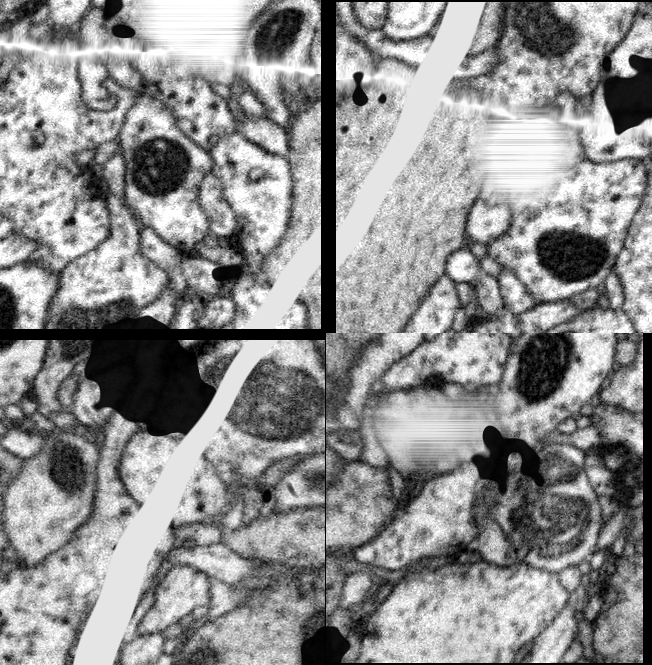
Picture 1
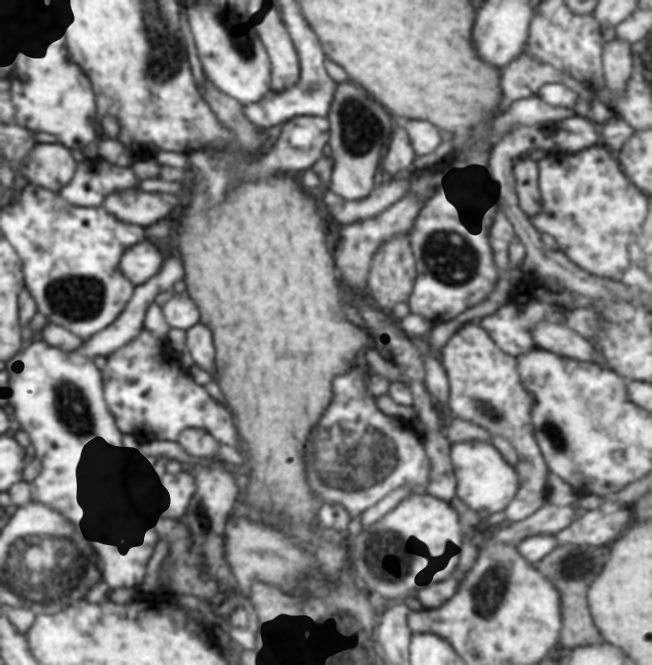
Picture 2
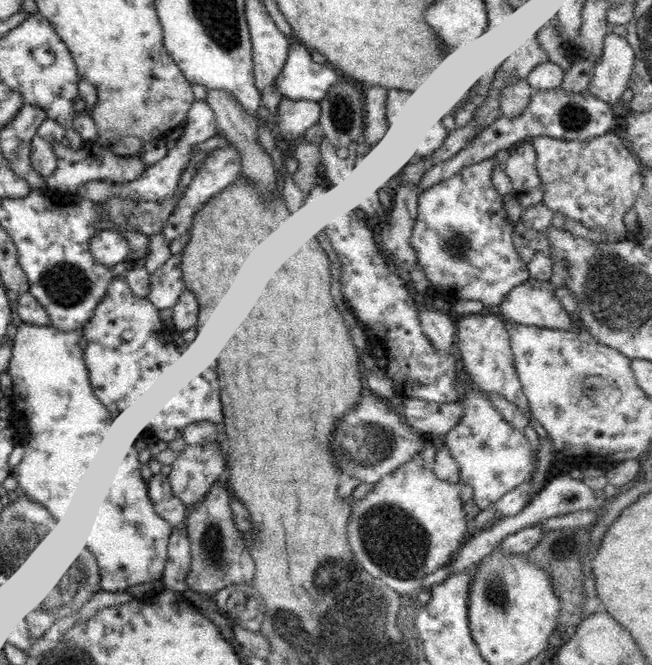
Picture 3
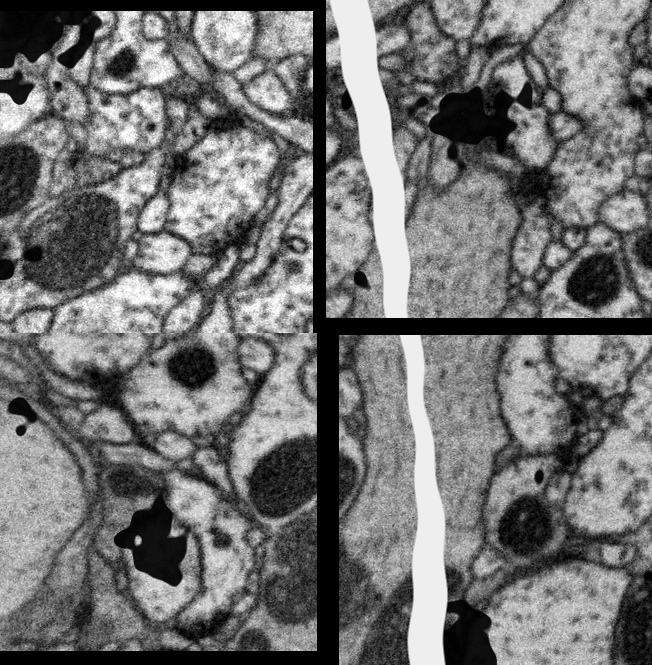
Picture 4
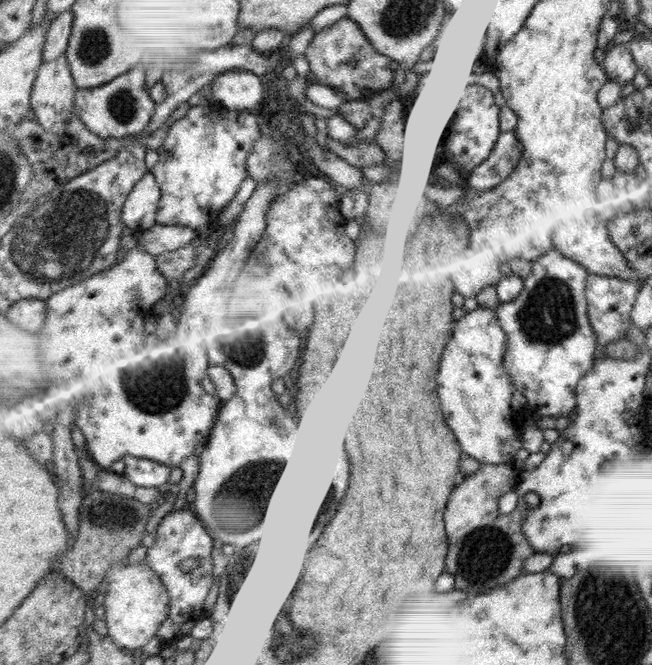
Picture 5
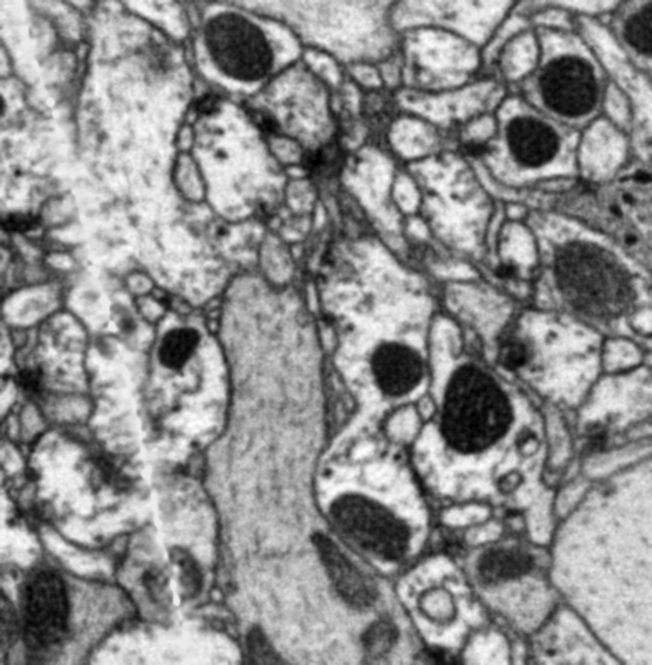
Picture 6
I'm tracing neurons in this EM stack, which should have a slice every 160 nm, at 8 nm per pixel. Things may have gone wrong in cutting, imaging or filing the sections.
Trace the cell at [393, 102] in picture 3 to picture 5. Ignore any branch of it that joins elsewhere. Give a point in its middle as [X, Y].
[238, 90]

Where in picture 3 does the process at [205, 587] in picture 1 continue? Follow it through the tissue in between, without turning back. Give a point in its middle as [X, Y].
[441, 624]

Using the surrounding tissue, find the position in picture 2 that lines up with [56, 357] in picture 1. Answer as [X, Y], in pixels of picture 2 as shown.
[535, 447]

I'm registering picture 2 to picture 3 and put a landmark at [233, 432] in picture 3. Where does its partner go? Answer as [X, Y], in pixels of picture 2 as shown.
[224, 440]

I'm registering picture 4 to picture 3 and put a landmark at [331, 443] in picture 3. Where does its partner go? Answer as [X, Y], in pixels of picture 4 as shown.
[380, 397]

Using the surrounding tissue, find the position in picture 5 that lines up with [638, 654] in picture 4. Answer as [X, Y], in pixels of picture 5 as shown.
[585, 663]

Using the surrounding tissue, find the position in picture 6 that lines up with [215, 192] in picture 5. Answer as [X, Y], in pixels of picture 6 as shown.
[439, 232]

